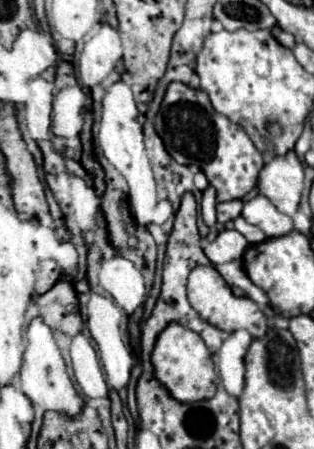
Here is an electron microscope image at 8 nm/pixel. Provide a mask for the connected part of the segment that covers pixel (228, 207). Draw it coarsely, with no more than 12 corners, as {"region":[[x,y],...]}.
{"region":[[241,199],[219,203],[217,221],[237,219],[243,209]]}

